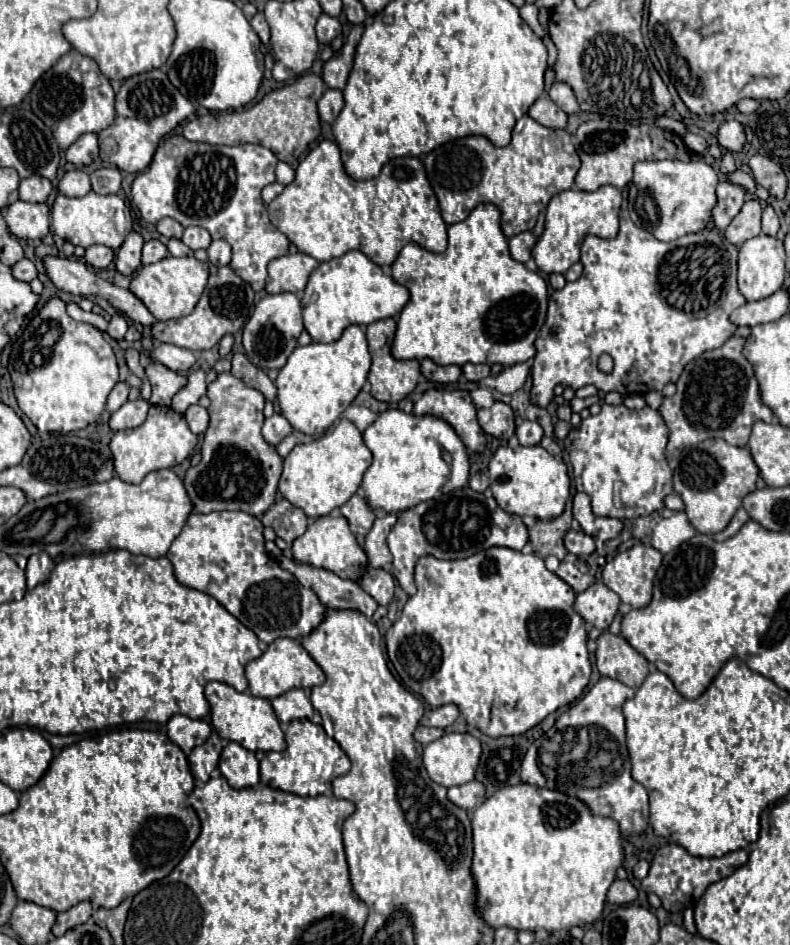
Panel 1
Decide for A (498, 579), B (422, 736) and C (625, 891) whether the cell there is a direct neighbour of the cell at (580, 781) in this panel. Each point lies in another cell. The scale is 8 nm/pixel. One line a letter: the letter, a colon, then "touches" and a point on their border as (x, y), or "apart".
A: touches (577, 700)
B: apart
C: apart

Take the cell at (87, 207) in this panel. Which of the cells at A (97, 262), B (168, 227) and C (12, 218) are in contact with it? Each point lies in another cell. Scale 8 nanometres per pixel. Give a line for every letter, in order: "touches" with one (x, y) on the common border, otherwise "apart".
A: touches (103, 245)
B: apart
C: touches (50, 221)

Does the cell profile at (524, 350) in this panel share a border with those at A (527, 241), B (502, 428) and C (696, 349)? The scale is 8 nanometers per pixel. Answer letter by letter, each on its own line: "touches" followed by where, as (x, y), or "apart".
A: touches (511, 254)
B: apart
C: touches (541, 326)

